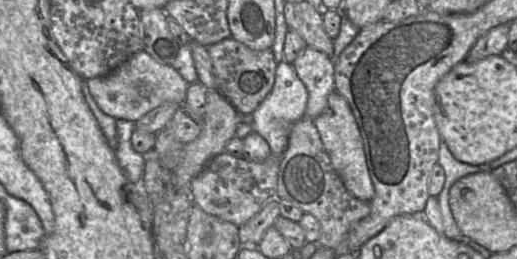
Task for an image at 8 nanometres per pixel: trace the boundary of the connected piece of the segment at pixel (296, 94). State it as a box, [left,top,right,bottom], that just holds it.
[249,60,307,157]

